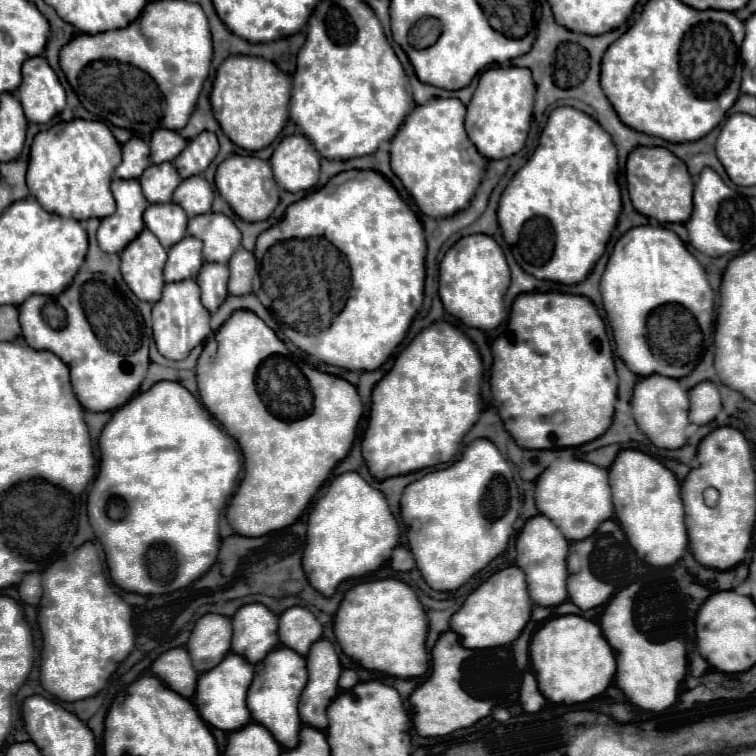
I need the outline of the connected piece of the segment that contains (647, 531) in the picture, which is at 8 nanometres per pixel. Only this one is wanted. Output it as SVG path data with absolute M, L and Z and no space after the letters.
M621 451L609 469L615 517L621 523L631 547L651 567L671 567L688 547L684 506L675 475L653 457L641 451Z

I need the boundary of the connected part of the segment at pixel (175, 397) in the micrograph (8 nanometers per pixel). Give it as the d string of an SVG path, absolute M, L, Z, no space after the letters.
M161 381L119 407L99 437L101 467L91 487L87 513L101 541L113 583L139 595L165 595L187 587L217 559L221 545L219 515L235 489L241 471L241 453L235 439L213 423L209 411L175 381Z

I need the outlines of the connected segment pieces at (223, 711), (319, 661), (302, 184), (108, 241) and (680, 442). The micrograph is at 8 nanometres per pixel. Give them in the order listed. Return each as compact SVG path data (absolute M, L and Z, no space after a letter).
M229 653L213 671L207 671L205 675L199 677L193 703L205 723L229 733L229 731L237 731L237 729L245 727L245 723L251 721L245 697L247 697L247 689L253 681L253 671L255 671L255 667L249 661L241 659L239 655Z
M327 639L313 643L307 655L309 681L301 695L301 701L313 707L327 707L339 693L337 681L341 675L341 663Z
M305 135L285 137L271 157L277 185L291 193L311 191L319 181L319 159Z
M113 179L111 191L117 201L117 211L101 219L97 241L105 253L119 253L143 231L143 211L149 203L137 179Z
M649 375L645 379L639 379L631 397L631 407L637 427L649 437L655 447L679 449L685 445L685 427L689 425L689 399L687 391L679 385L677 379L665 379L663 375Z

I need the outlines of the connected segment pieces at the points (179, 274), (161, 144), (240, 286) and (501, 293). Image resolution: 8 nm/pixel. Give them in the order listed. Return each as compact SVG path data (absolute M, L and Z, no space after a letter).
M187 235L181 243L169 249L169 257L165 263L165 281L181 281L181 279L195 279L203 265L201 257L201 241Z
M157 129L151 137L151 159L153 163L173 161L185 147L187 147L187 141L177 131Z
M237 249L233 259L229 261L229 293L231 295L249 295L251 293L251 279L255 273L255 255L247 249Z
M469 235L469 237L459 239L445 253L445 257L439 265L439 297L443 301L443 307L449 315L457 317L467 327L475 327L475 329L481 329L481 331L491 331L491 329L499 327L501 321L505 319L503 297L505 297L507 287L509 287L509 267L507 267L503 249L489 235Z

